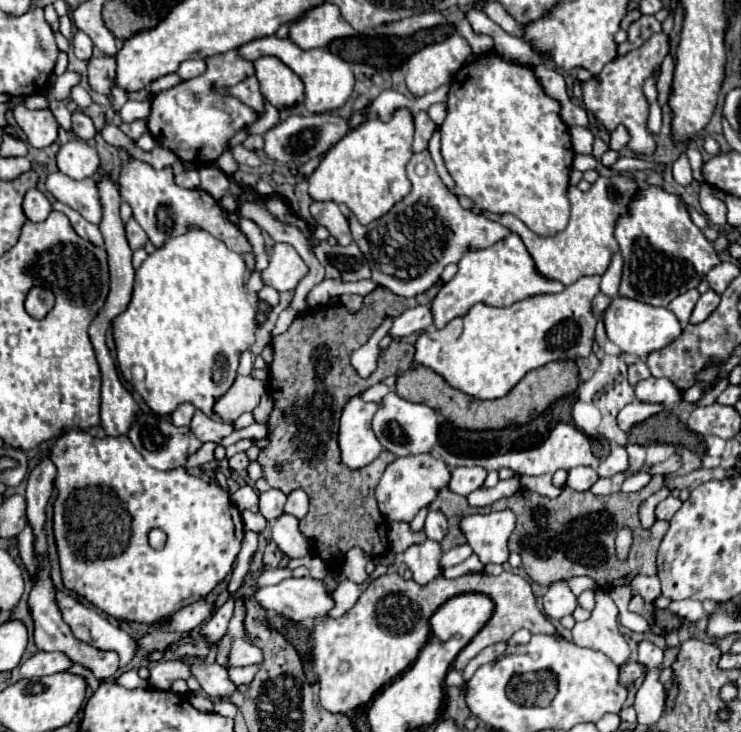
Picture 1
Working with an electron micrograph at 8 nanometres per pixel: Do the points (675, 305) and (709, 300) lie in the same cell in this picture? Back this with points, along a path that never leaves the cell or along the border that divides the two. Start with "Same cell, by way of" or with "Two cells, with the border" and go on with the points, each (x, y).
Two cells, with the border (689, 323), (690, 316), (692, 315), (694, 308), (696, 307), (696, 302), (700, 299), (701, 295)

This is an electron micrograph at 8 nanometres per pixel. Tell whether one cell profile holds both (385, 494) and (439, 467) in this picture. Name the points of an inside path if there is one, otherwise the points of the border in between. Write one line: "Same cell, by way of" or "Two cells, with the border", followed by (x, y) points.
Same cell, by way of (385, 492)

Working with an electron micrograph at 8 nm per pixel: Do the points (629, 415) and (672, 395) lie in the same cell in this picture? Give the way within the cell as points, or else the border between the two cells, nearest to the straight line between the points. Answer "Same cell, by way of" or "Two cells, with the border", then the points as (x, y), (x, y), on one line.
Two cells, with the border (636, 400), (650, 404), (663, 404), (667, 409)

